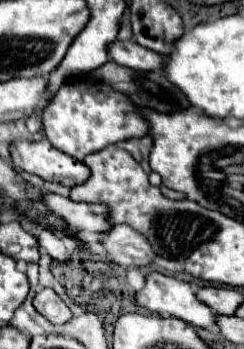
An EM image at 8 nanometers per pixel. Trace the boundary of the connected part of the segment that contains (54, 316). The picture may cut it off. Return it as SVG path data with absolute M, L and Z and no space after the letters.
M40 289L34 297L34 307L40 315L44 315L50 323L66 323L72 319L66 303L56 295L54 289Z

